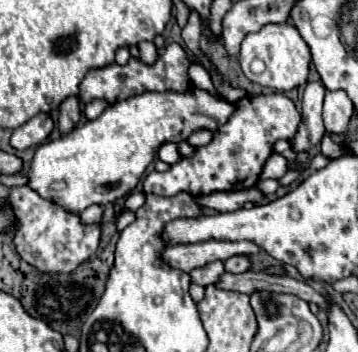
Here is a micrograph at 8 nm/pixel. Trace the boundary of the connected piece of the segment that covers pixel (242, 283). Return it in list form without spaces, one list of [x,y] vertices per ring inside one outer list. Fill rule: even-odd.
[[[223,272],[219,276],[219,280],[215,282],[217,288],[223,290],[235,290],[235,292],[243,292],[243,294],[251,294],[255,290],[269,290],[269,292],[287,292],[287,294],[295,294],[307,302],[315,302],[319,304],[323,310],[327,310],[325,298],[315,292],[309,284],[299,282],[295,278],[289,276],[277,276],[277,274],[265,274],[265,272],[241,272],[241,274],[231,274],[231,272]]]

